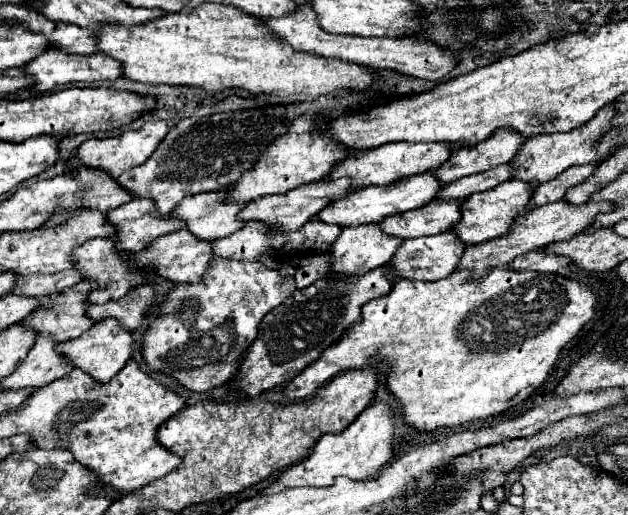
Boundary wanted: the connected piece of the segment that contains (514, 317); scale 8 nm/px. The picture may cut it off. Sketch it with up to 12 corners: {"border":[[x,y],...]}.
{"border":[[558,274],[396,280],[284,394],[382,362],[406,426],[546,382],[596,294]]}

